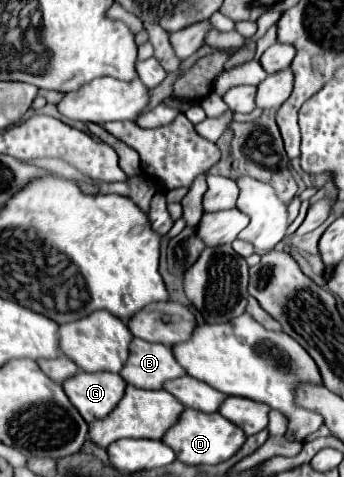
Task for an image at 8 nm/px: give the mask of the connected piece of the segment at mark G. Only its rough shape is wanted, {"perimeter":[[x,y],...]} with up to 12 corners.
{"perimeter":[[81,371],[61,387],[91,425],[115,409],[127,383]]}

